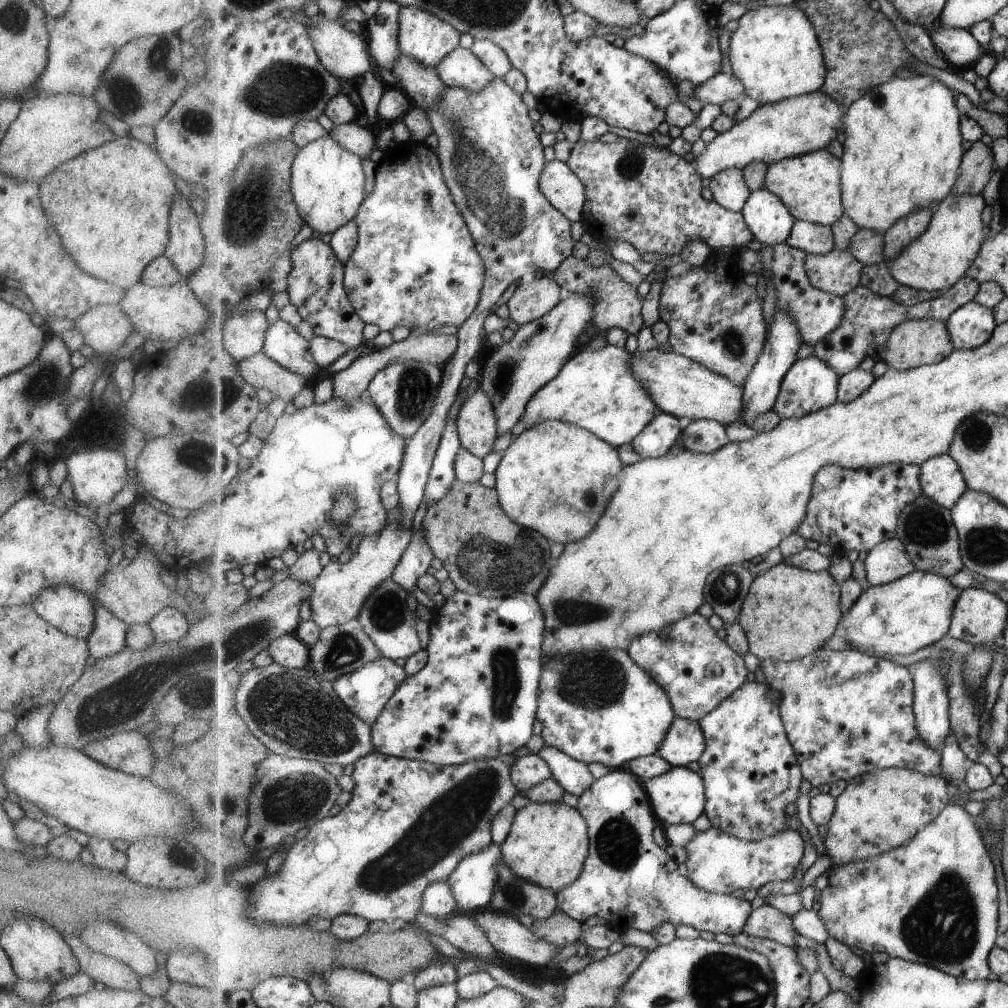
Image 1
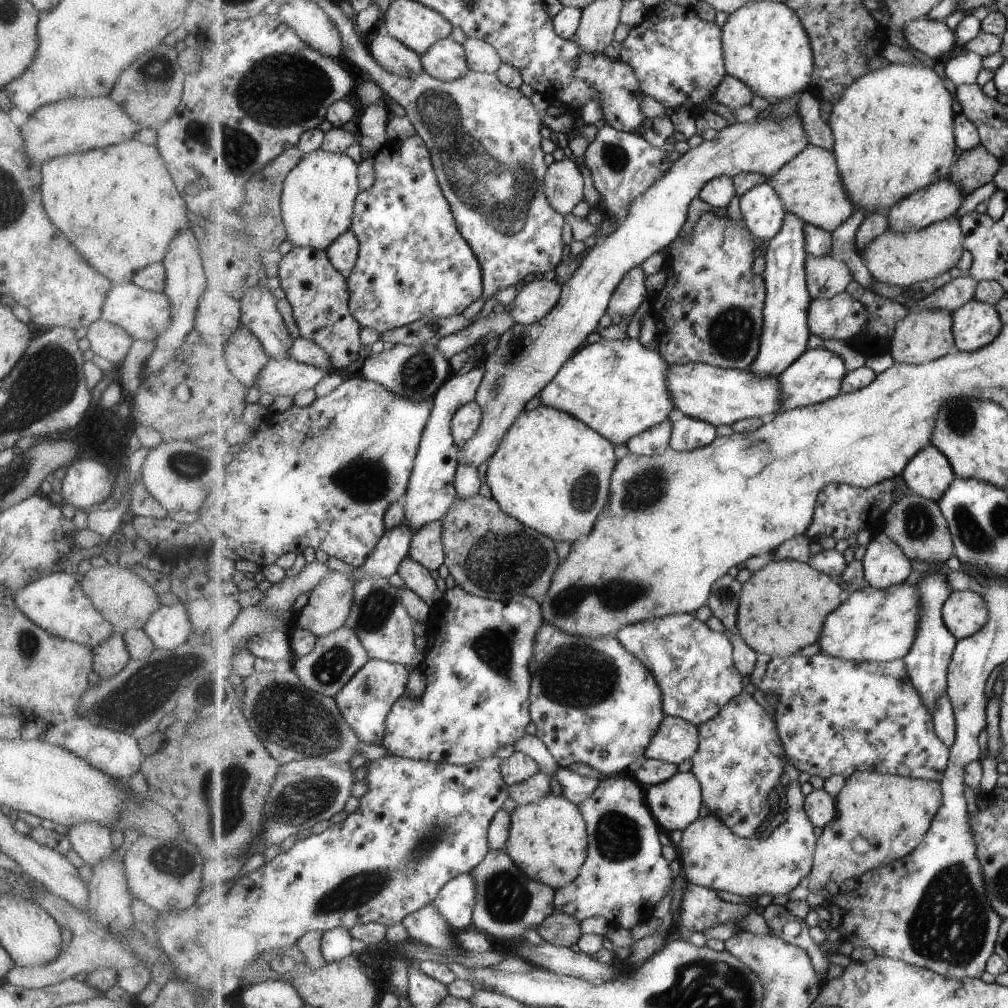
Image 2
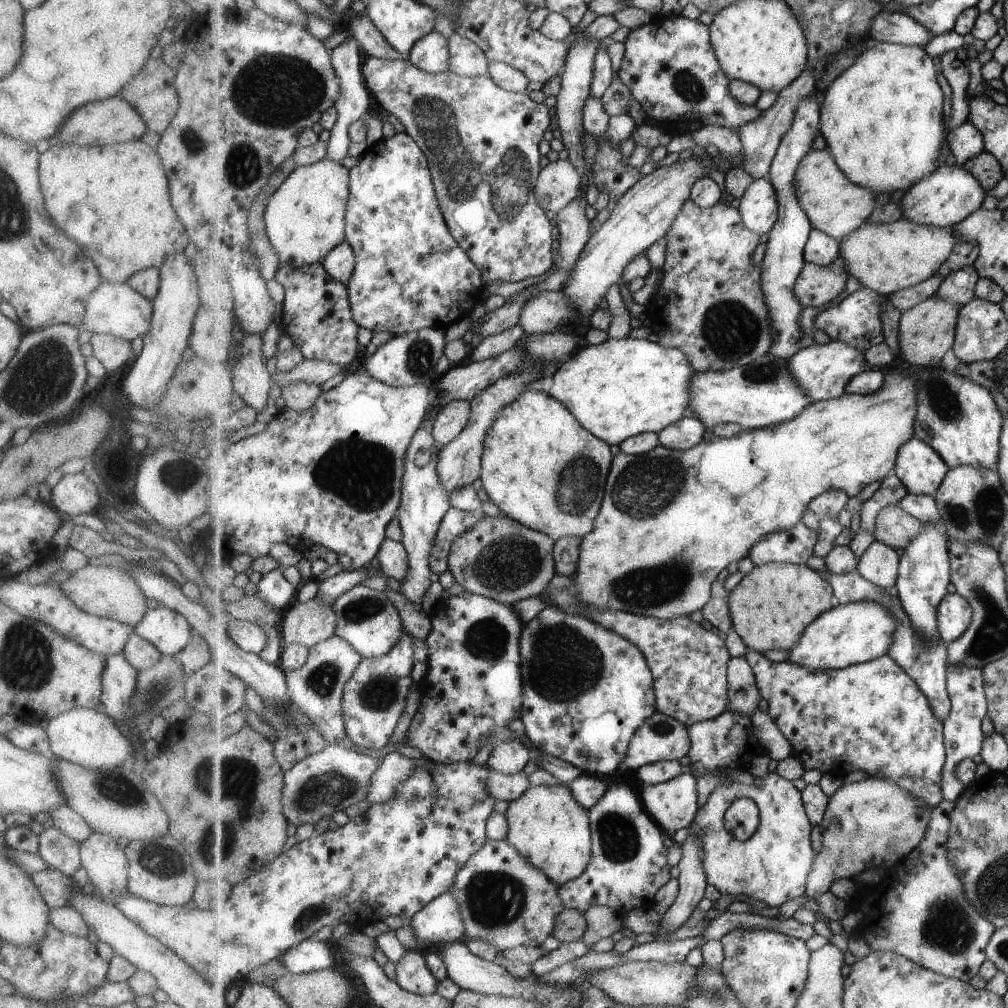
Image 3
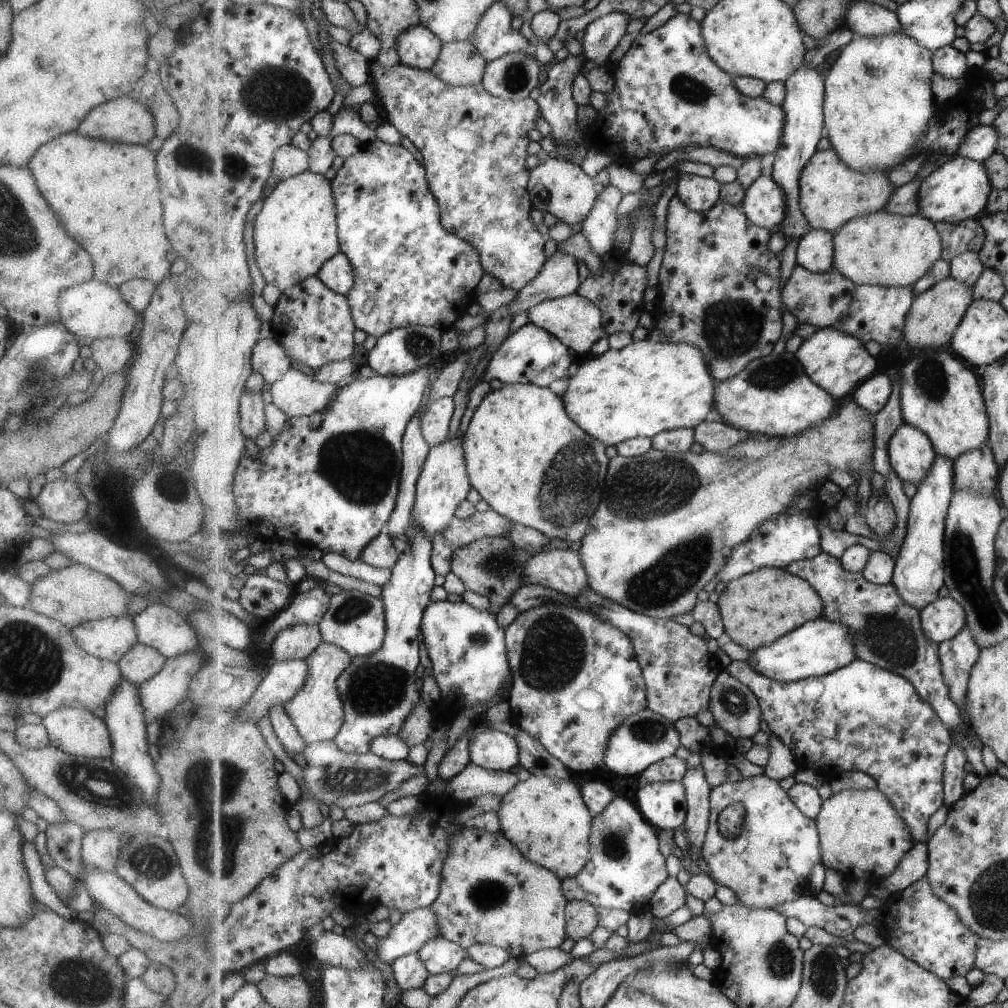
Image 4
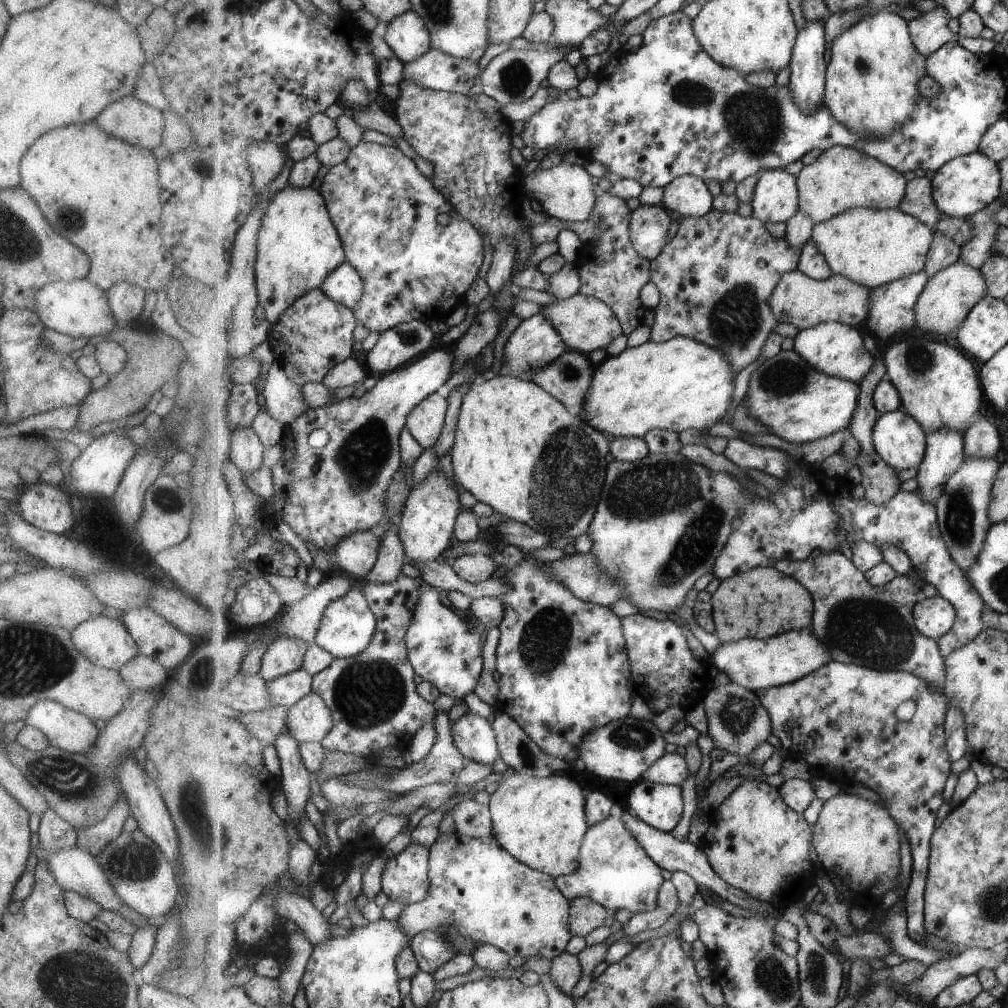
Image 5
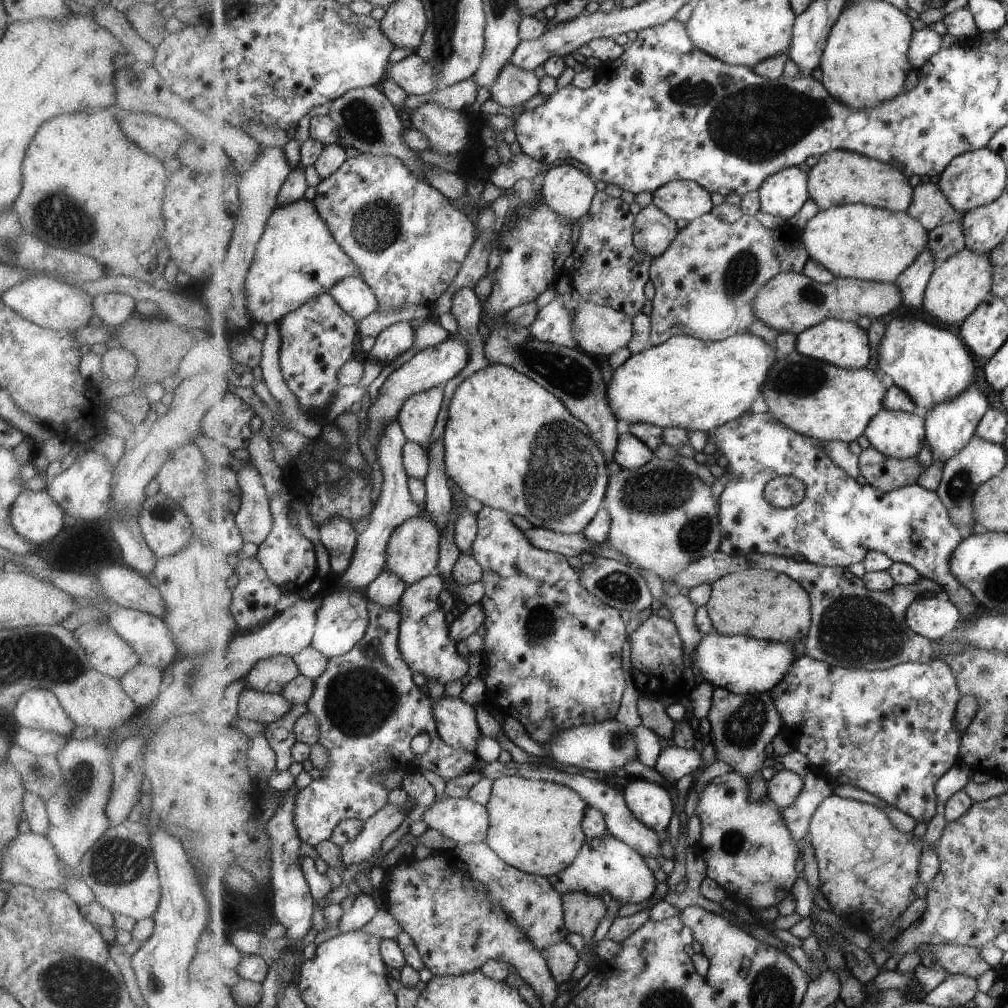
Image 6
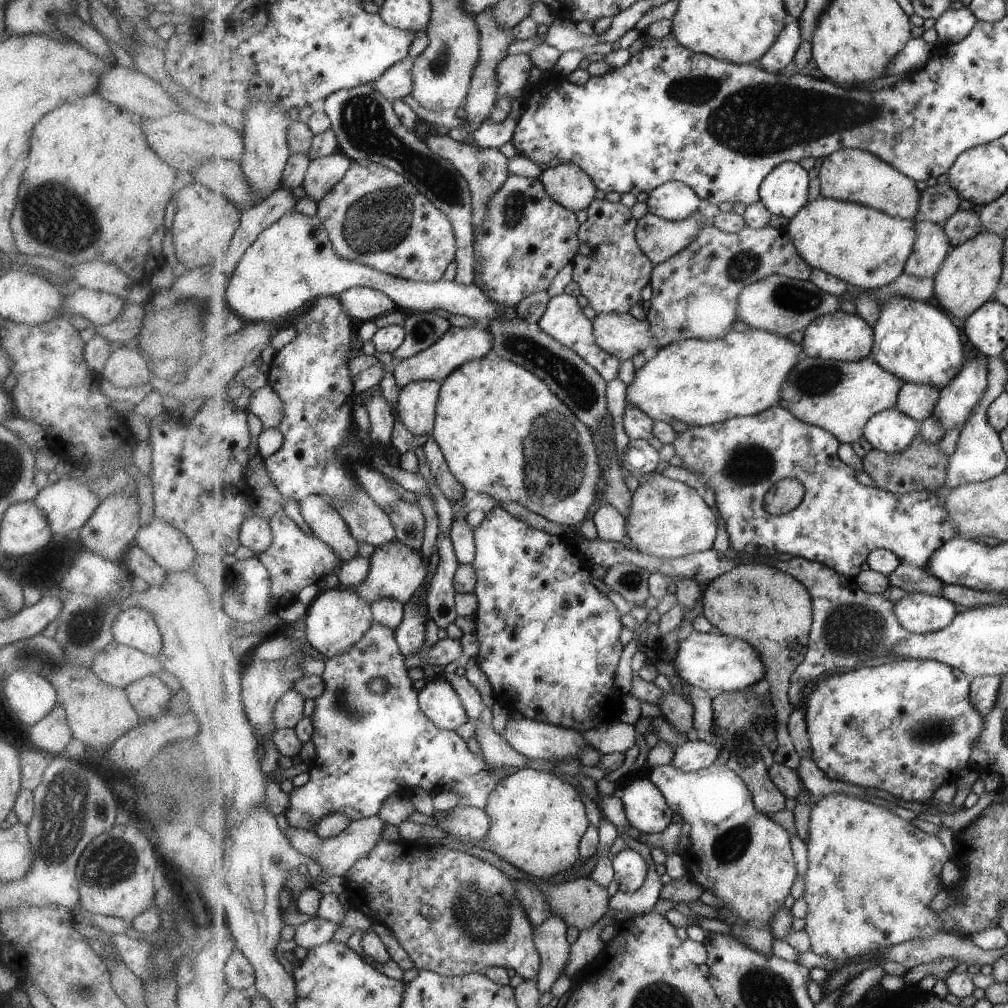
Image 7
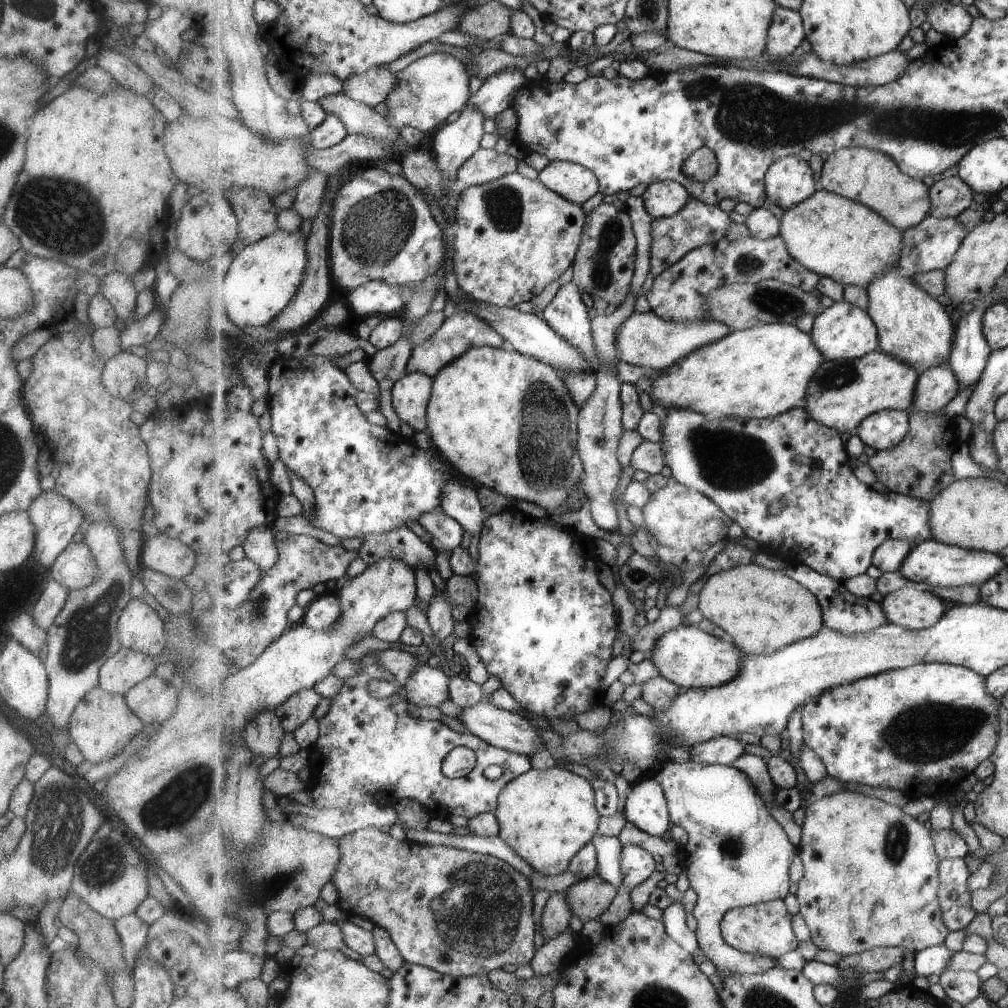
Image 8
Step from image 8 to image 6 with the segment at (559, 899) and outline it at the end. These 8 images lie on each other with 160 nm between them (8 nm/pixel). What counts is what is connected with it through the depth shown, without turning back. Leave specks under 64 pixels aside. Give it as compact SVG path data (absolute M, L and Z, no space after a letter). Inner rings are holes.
M561 940L542 952L555 981L558 984L569 983L571 974L577 968L577 962L581 958L579 950L575 950L566 940Z

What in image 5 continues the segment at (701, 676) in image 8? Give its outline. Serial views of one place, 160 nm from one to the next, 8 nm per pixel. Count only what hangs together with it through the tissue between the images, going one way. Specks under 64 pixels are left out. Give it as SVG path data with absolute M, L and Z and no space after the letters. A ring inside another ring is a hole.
M811 629L785 632L765 639L743 638L738 642L722 643L708 656L708 663L715 672L727 674L731 683L756 693L797 682L830 661L828 649L819 638L813 636Z

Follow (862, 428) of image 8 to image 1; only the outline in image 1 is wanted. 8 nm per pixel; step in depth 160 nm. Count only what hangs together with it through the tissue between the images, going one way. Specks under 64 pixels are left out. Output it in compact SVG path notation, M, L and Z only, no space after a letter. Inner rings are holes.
M949 453L930 458L921 470L924 494L942 507L952 509L969 489L960 464Z

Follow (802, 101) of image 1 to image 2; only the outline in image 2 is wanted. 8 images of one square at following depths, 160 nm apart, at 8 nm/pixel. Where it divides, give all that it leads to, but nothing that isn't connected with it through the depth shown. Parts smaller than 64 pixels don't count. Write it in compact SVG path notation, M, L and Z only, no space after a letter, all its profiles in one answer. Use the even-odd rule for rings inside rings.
M764 114L762 119L756 118L747 124L737 122L729 125L721 130L714 140L703 141L701 145L689 149L677 158L673 162L673 167L669 168L669 172L661 180L651 184L651 188L647 192L643 192L637 200L633 200L633 204L629 208L629 215L623 220L623 224L616 226L613 232L606 235L602 242L595 244L591 250L585 253L581 266L577 268L576 272L573 272L569 282L562 285L562 298L560 303L553 308L553 311L535 324L524 326L517 323L509 332L499 336L497 350L491 356L484 358L486 371L476 395L476 402L482 409L481 427L477 428L477 434L469 442L465 442L463 446L459 447L459 462L461 464L473 464L478 468L487 458L489 461L492 459L495 452L500 448L501 440L504 440L505 434L509 432L513 420L519 418L532 398L540 395L556 379L557 374L568 363L569 358L586 345L589 334L593 334L597 330L597 326L600 326L601 316L608 313L613 294L620 287L625 276L633 268L643 264L649 256L666 250L669 244L677 239L683 224L687 222L689 204L693 202L693 198L700 196L705 184L716 177L734 178L743 172L759 173L771 179L777 172L781 171L781 168L784 168L793 158L800 156L801 152L804 152L805 148L809 146L809 136L805 132L799 114L791 114L785 120L773 120Z

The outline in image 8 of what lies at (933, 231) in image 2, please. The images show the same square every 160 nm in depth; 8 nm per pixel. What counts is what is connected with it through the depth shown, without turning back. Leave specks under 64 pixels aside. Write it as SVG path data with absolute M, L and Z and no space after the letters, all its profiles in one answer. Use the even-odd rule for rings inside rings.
M823 188L785 211L780 234L789 252L799 263L821 277L831 277L846 285L863 288L888 269L899 266L904 250L904 231L891 224L881 213Z

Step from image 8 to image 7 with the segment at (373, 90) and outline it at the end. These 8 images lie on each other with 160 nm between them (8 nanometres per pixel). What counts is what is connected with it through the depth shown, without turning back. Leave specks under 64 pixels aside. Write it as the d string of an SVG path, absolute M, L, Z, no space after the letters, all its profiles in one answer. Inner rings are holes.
M407 55L388 68L372 85L390 101L405 98L411 95L414 89L414 64L415 59Z

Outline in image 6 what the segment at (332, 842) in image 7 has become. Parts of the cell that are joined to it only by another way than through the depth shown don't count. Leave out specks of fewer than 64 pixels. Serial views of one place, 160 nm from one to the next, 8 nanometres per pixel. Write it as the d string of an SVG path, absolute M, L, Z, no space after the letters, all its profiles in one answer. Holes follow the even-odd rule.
M389 803L386 808L365 820L365 826L361 834L355 840L349 840L340 847L340 858L346 867L351 864L359 864L363 861L371 861L373 865L380 864L383 857L374 857L375 850L379 851L383 840L389 834L397 833L405 828L405 818L408 816L399 808Z

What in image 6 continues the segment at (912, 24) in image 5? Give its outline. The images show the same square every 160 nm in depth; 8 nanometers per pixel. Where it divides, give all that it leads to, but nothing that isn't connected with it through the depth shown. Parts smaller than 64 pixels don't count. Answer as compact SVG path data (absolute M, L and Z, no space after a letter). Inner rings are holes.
M931 26L917 30L912 37L909 48L909 64L919 71L929 60L943 49L943 36L937 34Z

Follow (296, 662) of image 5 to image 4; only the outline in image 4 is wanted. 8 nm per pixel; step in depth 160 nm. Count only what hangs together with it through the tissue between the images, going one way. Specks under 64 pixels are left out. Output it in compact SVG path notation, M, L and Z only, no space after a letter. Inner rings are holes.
M318 625L287 626L275 638L271 656L276 662L306 660L324 642Z

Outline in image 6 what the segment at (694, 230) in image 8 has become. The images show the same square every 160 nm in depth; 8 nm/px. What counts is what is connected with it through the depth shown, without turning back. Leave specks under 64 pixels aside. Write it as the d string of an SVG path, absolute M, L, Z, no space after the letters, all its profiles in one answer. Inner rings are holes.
M655 204L643 208L639 214L636 214L634 228L635 245L653 259L664 255L681 232L679 224L672 217L665 215L665 212Z

